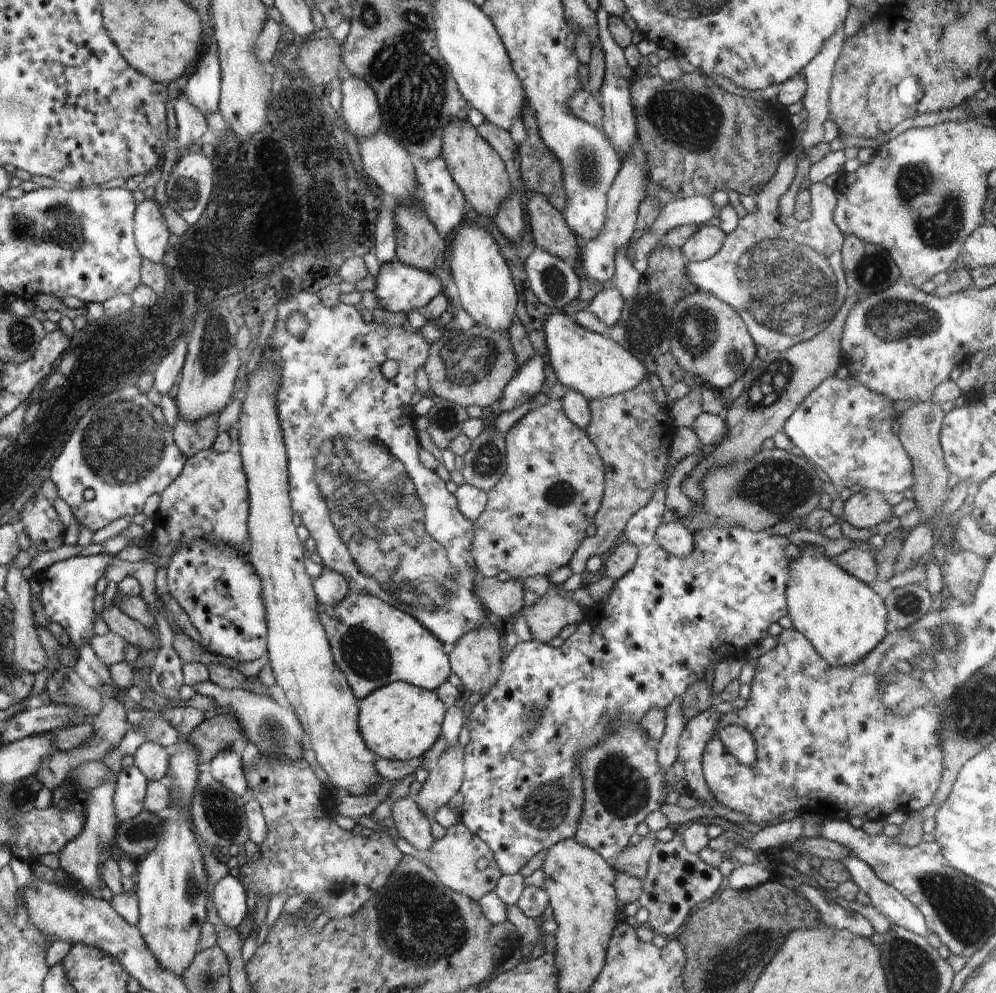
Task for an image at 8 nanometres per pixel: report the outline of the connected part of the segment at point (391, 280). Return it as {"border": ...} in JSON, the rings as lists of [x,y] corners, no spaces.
{"border":[[[395,259],[380,266],[372,294],[387,311],[404,312],[408,315],[416,308],[423,310],[426,304],[442,292],[443,287],[442,282],[434,274],[408,266]]]}

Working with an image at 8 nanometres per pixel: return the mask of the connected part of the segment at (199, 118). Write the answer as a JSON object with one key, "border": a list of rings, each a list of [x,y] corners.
{"border":[[[180,92],[179,97],[173,101],[175,115],[177,118],[177,149],[179,156],[183,157],[188,153],[188,145],[194,142],[200,142],[200,137],[207,131],[207,120],[203,112],[188,99],[185,99],[184,92]]]}

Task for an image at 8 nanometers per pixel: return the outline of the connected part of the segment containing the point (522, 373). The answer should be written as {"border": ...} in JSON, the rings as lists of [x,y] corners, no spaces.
{"border":[[[536,354],[508,381],[500,401],[500,415],[535,398],[545,374],[543,362]]]}

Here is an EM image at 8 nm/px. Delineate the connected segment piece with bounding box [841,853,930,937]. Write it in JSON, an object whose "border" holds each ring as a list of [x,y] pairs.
{"border":[[[848,853],[841,861],[859,890],[870,898],[872,906],[884,914],[894,927],[906,928],[923,937],[930,933],[920,910],[893,886],[880,880],[868,864],[854,853]]]}

